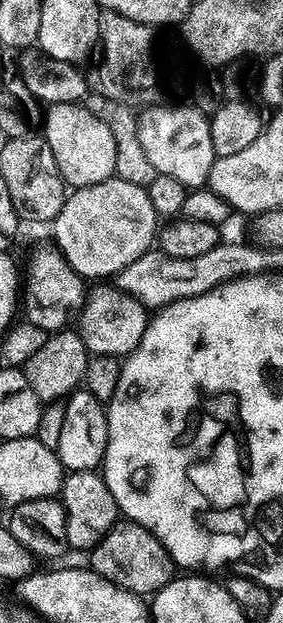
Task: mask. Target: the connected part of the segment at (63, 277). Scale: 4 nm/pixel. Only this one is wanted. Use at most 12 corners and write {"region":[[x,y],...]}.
{"region":[[55,246],[28,266],[23,319],[62,332],[84,308],[85,277]]}

